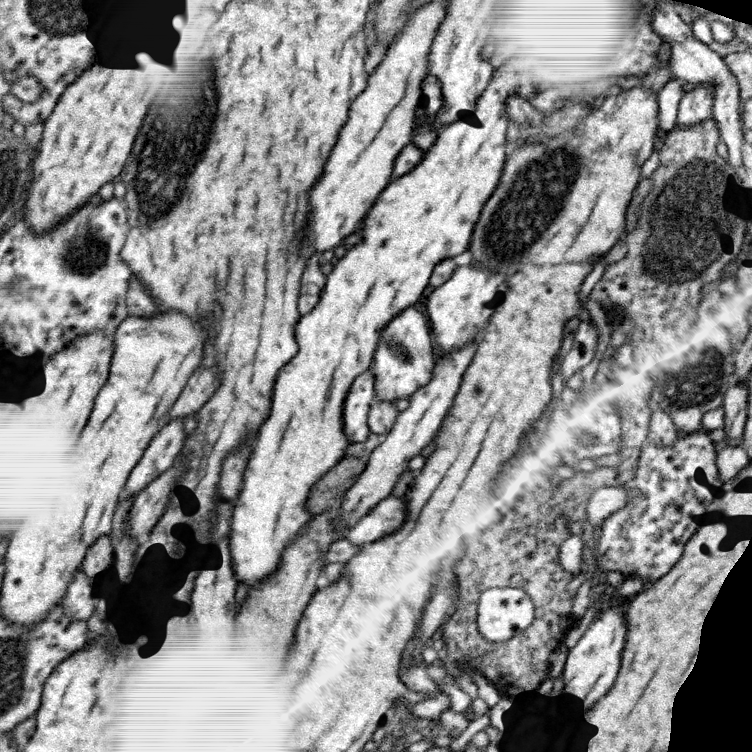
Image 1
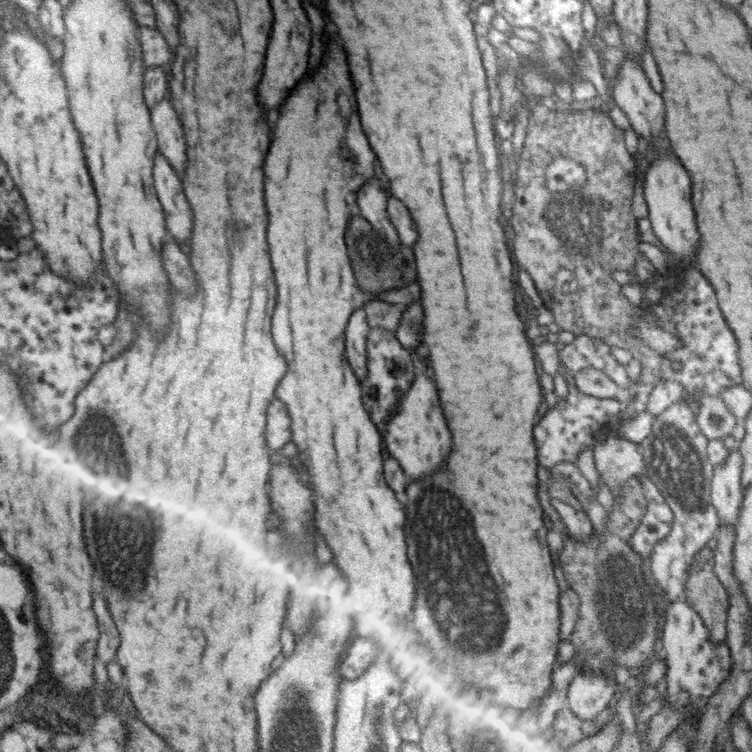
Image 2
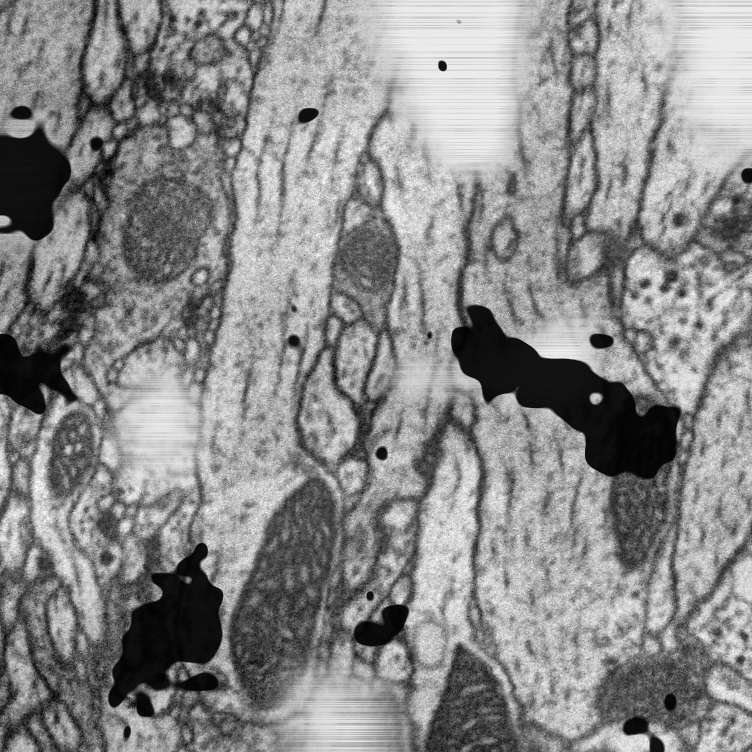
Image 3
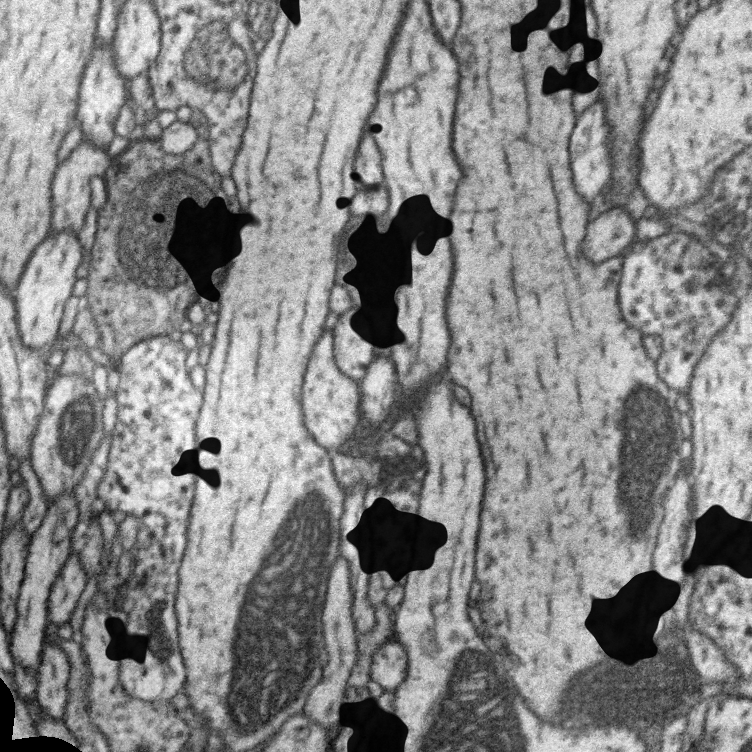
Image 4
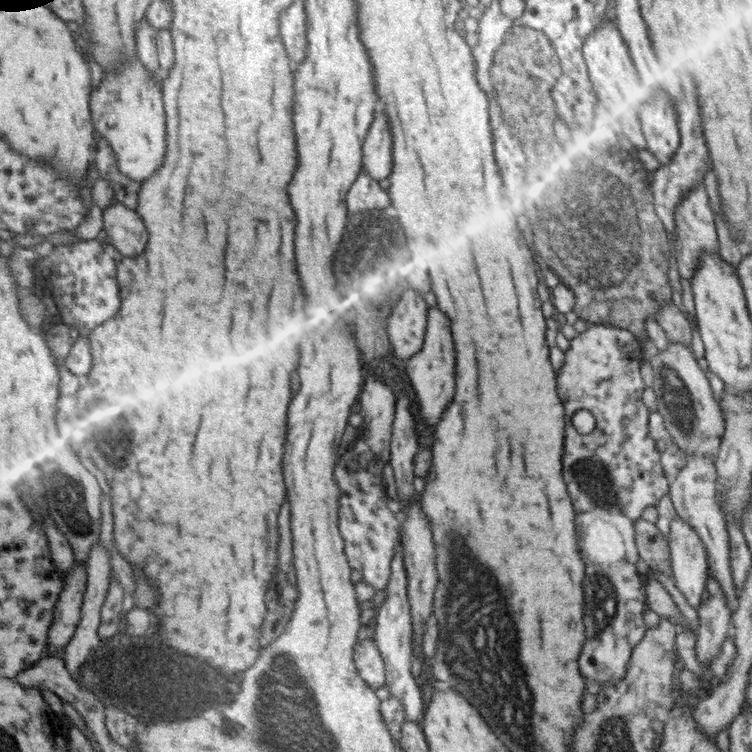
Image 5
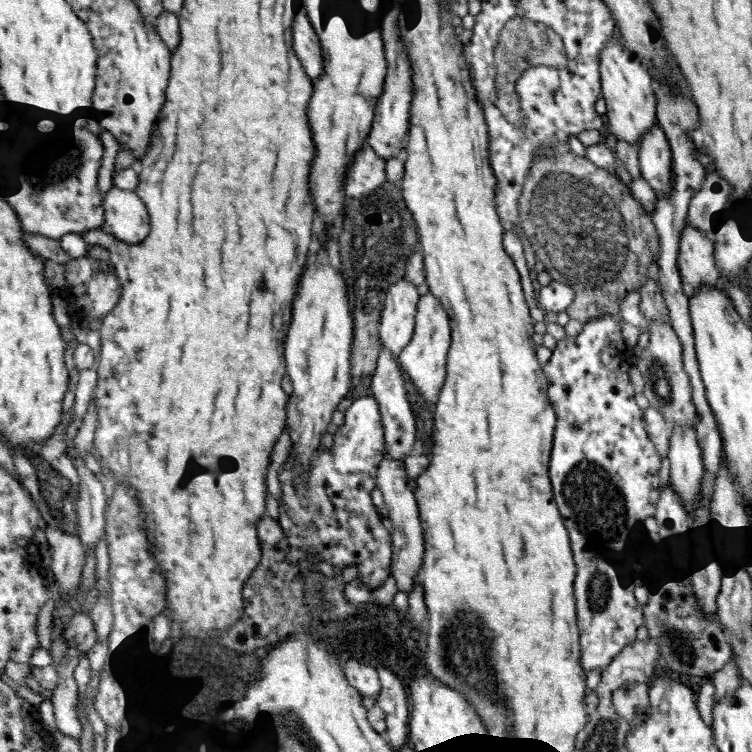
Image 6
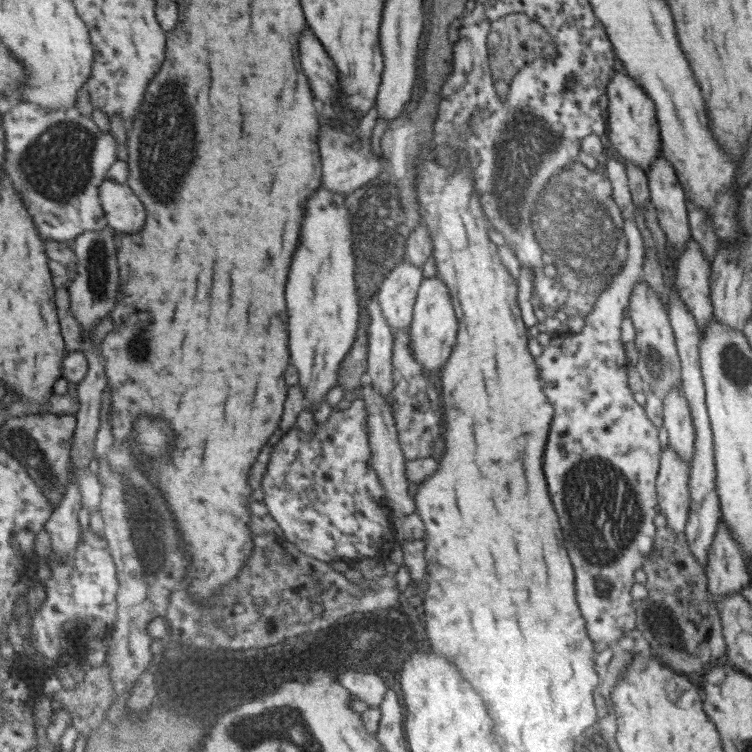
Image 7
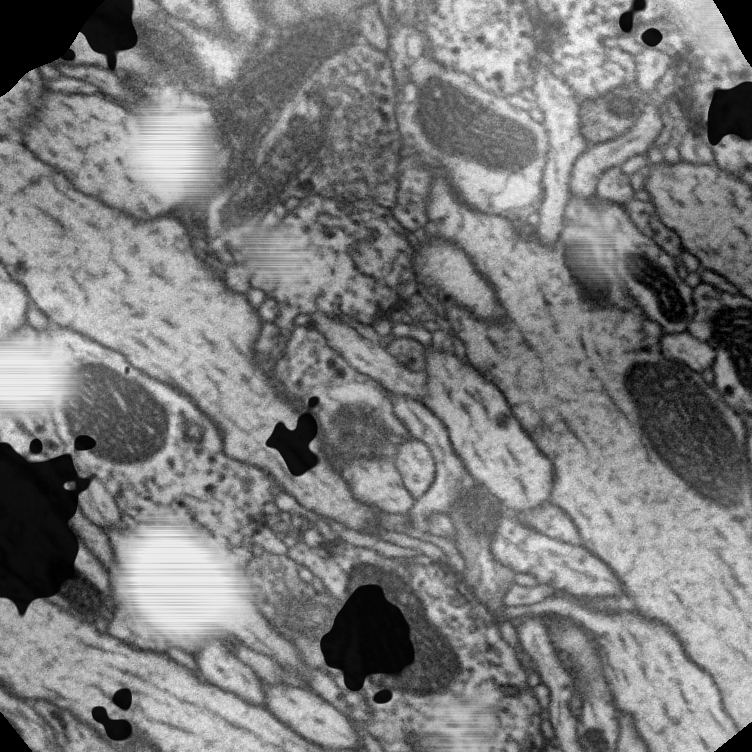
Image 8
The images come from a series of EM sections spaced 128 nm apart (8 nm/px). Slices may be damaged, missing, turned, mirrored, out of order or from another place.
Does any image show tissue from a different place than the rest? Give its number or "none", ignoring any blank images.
none

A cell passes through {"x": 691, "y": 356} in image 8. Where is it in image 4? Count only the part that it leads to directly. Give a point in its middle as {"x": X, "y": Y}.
{"x": 605, "y": 237}

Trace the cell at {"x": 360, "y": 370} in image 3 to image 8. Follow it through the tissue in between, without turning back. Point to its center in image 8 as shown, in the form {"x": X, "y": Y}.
{"x": 414, "y": 466}

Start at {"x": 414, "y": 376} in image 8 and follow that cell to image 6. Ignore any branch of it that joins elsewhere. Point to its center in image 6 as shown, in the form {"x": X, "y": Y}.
{"x": 409, "y": 537}

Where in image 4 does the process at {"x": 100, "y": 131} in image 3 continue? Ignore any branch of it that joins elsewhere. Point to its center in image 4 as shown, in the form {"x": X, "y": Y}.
{"x": 71, "y": 189}

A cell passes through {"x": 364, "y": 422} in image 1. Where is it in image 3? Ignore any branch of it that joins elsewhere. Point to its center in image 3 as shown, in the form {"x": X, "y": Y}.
{"x": 381, "y": 368}

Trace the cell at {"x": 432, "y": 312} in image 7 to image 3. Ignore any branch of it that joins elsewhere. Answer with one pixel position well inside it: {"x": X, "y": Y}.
{"x": 328, "y": 426}

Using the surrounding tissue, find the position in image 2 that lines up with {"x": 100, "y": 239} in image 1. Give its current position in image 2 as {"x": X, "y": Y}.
{"x": 58, "y": 411}

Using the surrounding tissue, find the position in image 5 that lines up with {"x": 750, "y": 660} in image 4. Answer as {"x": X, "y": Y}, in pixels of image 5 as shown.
{"x": 10, "y": 654}

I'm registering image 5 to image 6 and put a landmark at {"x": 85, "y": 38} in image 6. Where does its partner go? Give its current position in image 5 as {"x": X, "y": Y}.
{"x": 76, "y": 44}

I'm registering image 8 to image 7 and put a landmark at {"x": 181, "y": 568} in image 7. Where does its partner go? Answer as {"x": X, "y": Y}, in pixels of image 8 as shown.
{"x": 408, "y": 104}

